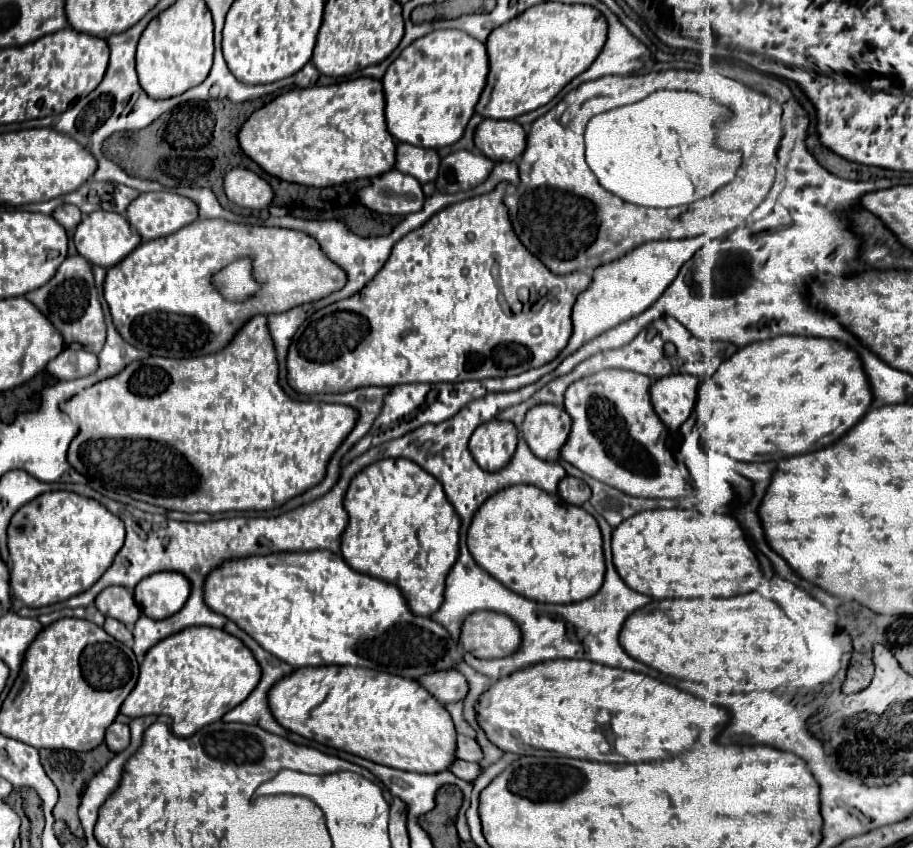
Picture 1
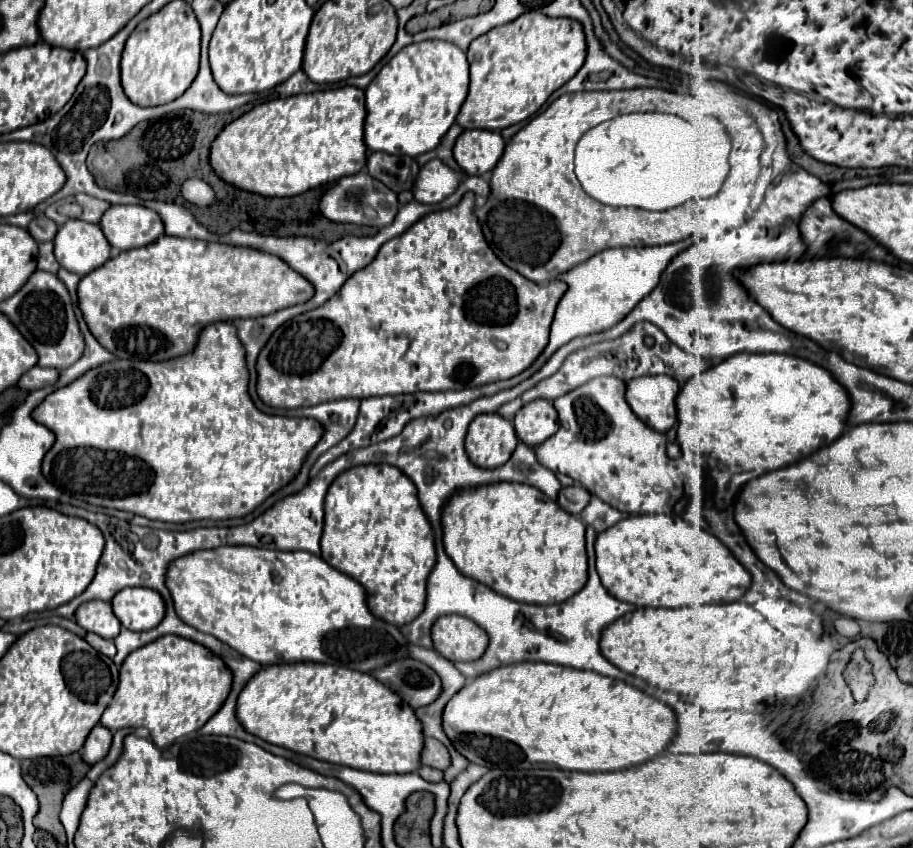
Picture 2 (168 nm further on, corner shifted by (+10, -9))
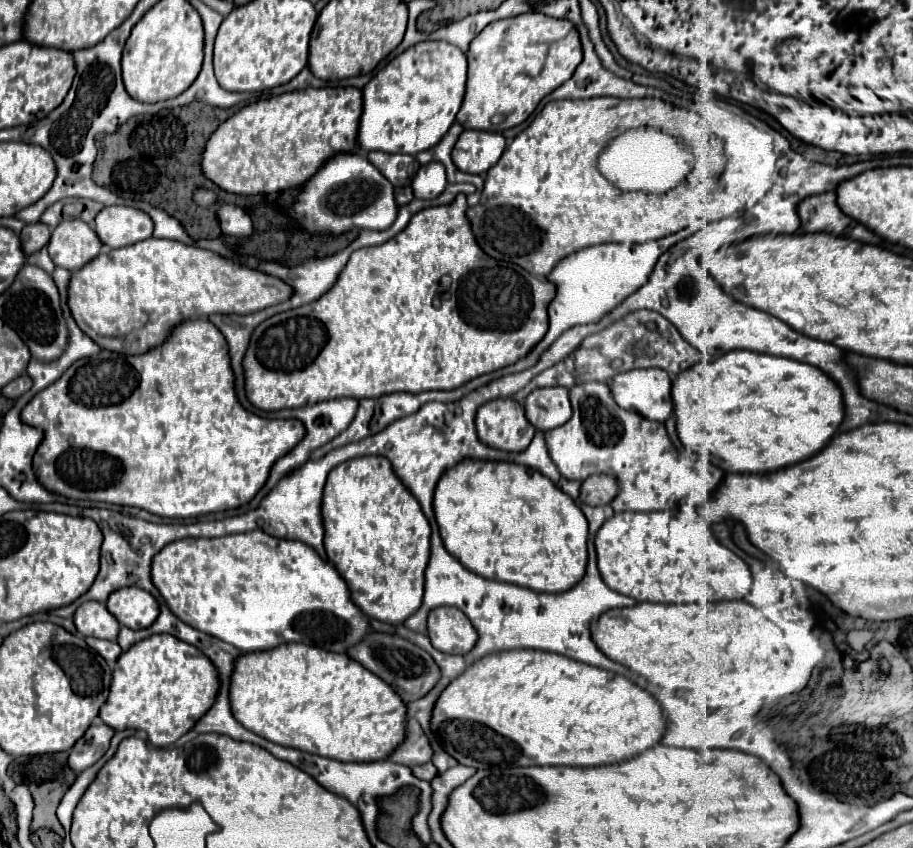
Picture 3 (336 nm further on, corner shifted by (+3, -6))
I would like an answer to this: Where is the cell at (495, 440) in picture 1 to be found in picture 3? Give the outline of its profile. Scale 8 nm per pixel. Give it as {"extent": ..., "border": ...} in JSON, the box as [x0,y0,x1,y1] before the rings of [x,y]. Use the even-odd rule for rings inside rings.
{"extent":[476,397,536,451],"border":[[[510,397],[492,399],[480,405],[476,413],[476,429],[482,443],[504,451],[526,449],[536,433],[524,415],[524,407]]]}

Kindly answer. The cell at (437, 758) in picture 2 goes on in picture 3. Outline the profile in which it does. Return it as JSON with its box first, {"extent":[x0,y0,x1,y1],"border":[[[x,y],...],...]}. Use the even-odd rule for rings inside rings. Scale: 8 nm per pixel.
{"extent":[388,719,432,767],"border":[[[414,719],[406,721],[406,737],[402,741],[402,747],[394,749],[394,755],[388,755],[388,759],[400,765],[406,765],[406,767],[428,763],[432,759],[428,737],[424,735],[418,721]]]}

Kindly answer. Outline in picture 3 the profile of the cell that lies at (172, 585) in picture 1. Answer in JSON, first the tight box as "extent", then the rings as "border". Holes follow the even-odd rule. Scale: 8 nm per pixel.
{"extent":[106,587,158,629],"border":[[[122,587],[114,591],[108,597],[106,607],[120,625],[126,625],[130,629],[144,629],[158,617],[156,599],[138,587]]]}

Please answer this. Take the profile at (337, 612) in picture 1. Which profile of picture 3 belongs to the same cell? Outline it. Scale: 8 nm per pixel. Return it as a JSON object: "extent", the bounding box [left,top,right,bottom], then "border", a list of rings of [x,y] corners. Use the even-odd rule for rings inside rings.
{"extent":[150,529,370,653],"border":[[[262,529],[256,531],[248,531],[248,533],[240,533],[240,535],[226,535],[226,537],[214,537],[214,539],[194,539],[194,537],[186,537],[186,539],[178,539],[172,541],[170,545],[166,545],[160,553],[154,555],[152,565],[150,565],[150,575],[152,575],[152,583],[154,587],[160,591],[160,595],[164,597],[168,609],[172,609],[172,613],[184,621],[186,625],[208,633],[212,637],[218,637],[220,641],[226,641],[230,645],[234,645],[236,649],[244,651],[244,653],[252,653],[252,651],[262,651],[262,649],[272,649],[280,643],[290,643],[290,641],[298,641],[298,643],[306,643],[306,645],[316,645],[320,649],[326,651],[334,651],[334,653],[346,653],[348,647],[356,645],[358,641],[362,641],[362,637],[366,637],[370,633],[370,623],[368,617],[360,613],[360,609],[352,603],[350,599],[350,589],[346,585],[346,581],[338,575],[338,571],[332,567],[332,563],[326,563],[318,557],[318,553],[308,547],[306,543],[300,541],[290,541],[290,539],[278,539],[278,537],[270,537],[268,533],[264,533]]]}

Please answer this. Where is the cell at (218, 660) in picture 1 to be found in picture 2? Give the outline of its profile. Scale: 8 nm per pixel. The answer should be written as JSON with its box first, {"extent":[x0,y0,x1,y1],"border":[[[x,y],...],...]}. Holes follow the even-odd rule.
{"extent":[99,634,231,748],"border":[[[169,634],[131,652],[125,658],[119,676],[119,688],[99,722],[109,730],[145,726],[151,732],[153,744],[165,748],[171,746],[177,738],[203,728],[203,724],[223,706],[223,700],[229,696],[229,692],[231,692],[231,672],[227,672],[227,666],[219,656],[215,656],[209,648],[203,648],[203,644]]]}

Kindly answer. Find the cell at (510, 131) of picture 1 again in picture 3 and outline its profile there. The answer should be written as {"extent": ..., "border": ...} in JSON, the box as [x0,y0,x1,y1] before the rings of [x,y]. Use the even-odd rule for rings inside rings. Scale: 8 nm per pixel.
{"extent":[452,131,506,173],"border":[[[464,131],[454,145],[452,161],[464,173],[486,173],[494,167],[506,147],[500,133],[490,131]]]}

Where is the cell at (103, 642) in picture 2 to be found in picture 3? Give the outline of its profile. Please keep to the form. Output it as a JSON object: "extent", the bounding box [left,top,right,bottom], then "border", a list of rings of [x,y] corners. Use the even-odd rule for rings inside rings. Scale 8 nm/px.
{"extent":[86,637,122,663],"border":[[[86,637],[86,643],[110,663],[114,663],[118,659],[118,655],[122,653],[122,649],[118,647],[116,641],[104,641],[104,639],[96,639],[96,637]]]}

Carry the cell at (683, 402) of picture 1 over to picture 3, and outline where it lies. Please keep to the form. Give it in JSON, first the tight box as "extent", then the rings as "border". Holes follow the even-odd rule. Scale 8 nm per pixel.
{"extent":[610,369,673,422],"border":[[[630,369],[626,373],[618,373],[612,377],[610,389],[614,395],[614,401],[632,413],[640,413],[646,419],[665,422],[673,412],[671,398],[672,379],[662,369]]]}

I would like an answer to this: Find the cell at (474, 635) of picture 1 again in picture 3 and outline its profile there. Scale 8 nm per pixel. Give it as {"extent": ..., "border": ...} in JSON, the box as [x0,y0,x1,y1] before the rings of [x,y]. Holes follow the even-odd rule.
{"extent":[428,607,478,655],"border":[[[436,607],[430,611],[428,637],[438,651],[456,655],[468,653],[478,639],[468,617],[456,607]]]}

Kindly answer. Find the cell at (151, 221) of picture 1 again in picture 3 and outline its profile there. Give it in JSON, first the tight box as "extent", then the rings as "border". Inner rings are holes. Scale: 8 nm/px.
{"extent":[94,207,152,247],"border":[[[104,207],[94,219],[94,231],[110,247],[126,247],[152,237],[152,219],[134,207]]]}

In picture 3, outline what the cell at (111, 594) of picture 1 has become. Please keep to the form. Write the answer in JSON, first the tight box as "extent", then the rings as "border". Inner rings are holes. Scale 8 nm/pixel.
{"extent":[74,601,120,641],"border":[[[98,601],[82,603],[74,613],[74,625],[82,637],[98,637],[110,641],[116,639],[120,631],[118,621],[110,615],[106,605]]]}

